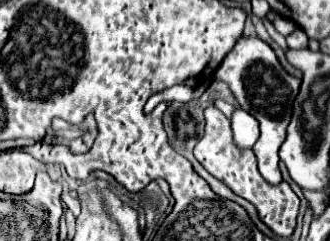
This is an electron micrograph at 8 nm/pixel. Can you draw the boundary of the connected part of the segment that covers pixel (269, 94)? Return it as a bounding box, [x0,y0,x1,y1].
[215,36,301,184]

